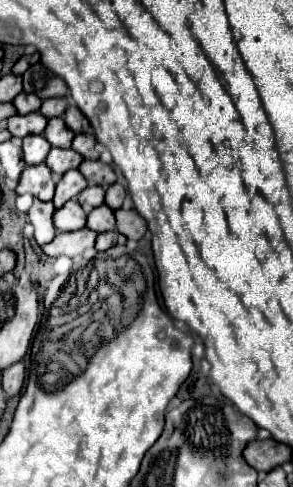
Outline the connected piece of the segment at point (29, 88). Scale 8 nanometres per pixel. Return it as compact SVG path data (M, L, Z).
M42 63L32 65L24 73L24 91L38 95L42 101L50 99L50 97L68 95L66 83L58 75L54 75L48 67L44 67Z

